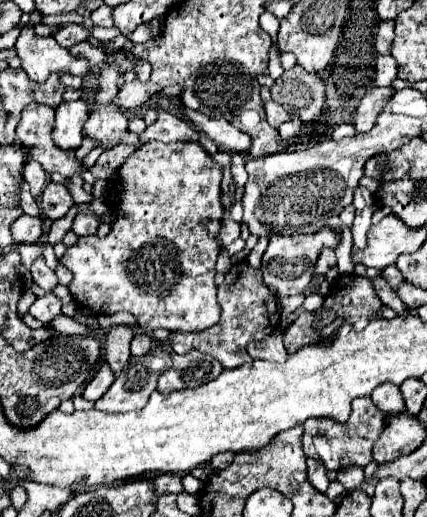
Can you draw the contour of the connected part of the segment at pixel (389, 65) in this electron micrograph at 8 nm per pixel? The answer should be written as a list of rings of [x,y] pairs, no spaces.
[[[377,55],[375,61],[375,78],[372,81],[374,87],[390,85],[397,78],[397,74],[397,63],[391,55]]]

